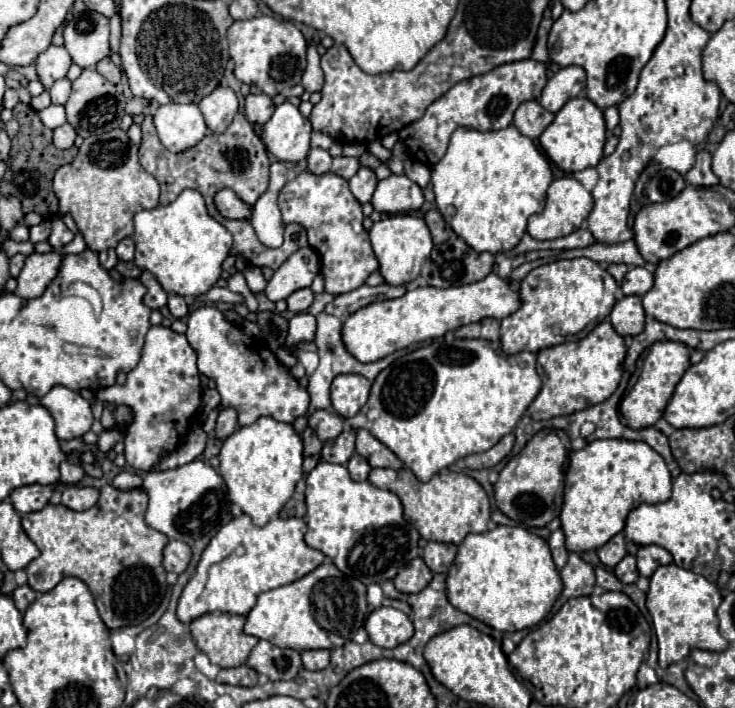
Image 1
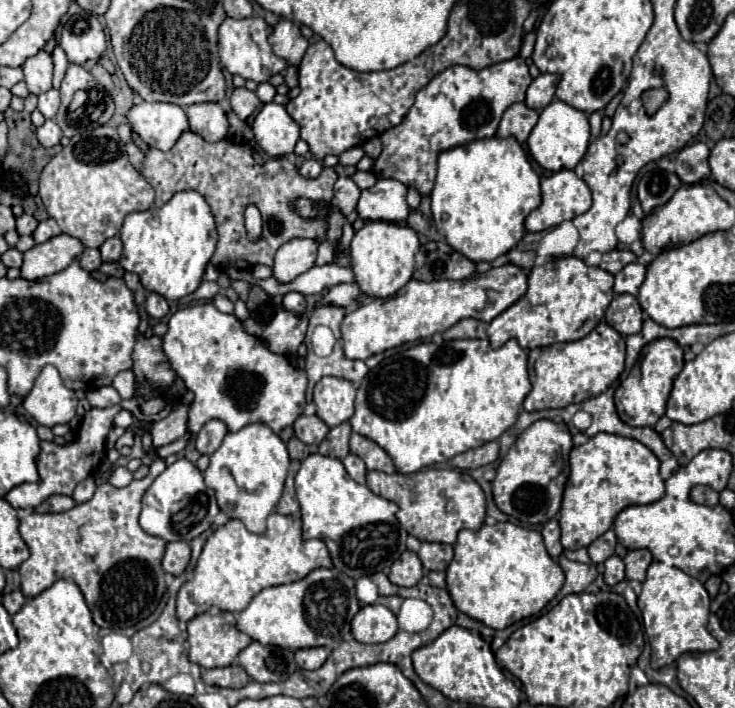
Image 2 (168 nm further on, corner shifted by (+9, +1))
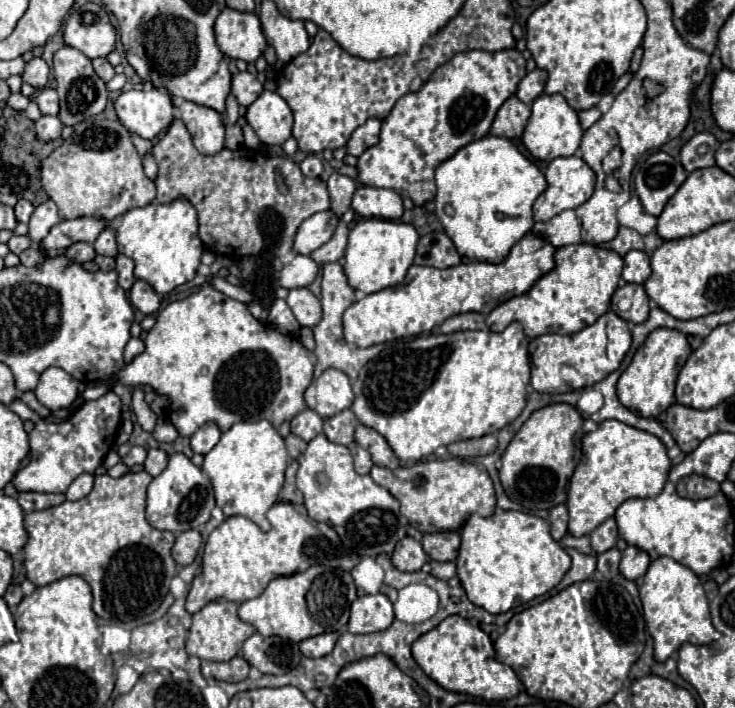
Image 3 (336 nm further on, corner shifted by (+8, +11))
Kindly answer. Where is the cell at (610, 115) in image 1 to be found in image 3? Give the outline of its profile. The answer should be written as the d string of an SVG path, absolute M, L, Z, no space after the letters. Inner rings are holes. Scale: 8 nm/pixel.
M589 108L589 110L579 112L579 122L581 122L581 128L583 128L583 130L591 128L599 118L601 118L601 112L599 112L597 108Z

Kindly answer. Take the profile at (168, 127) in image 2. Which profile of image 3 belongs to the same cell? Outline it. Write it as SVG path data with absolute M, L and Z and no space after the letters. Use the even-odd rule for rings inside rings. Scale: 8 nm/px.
M127 90L115 100L115 112L119 122L141 138L155 138L173 122L173 104L165 90Z

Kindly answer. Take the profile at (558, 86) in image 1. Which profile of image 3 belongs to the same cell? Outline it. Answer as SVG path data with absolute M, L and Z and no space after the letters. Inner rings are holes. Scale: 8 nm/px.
M533 70L533 72L525 74L525 78L519 82L519 88L517 88L515 96L521 102L531 104L543 92L545 82L547 82L547 72L545 70Z

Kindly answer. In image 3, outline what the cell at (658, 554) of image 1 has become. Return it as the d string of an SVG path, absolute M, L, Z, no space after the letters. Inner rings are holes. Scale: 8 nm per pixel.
M627 546L627 550L623 552L619 570L621 570L621 574L623 574L627 580L637 580L637 578L641 578L641 576L647 572L649 562L651 562L651 560L649 560L647 552L643 552L643 550L635 548L635 546Z

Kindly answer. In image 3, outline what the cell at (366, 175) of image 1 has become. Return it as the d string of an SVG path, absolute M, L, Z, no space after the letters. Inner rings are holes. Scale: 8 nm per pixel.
M335 172L327 180L327 190L331 196L331 210L337 216L343 216L343 212L351 206L351 198L357 190L357 182L353 178L347 178Z

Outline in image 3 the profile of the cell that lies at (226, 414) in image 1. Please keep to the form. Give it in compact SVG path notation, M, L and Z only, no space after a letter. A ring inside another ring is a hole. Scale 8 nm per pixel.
M205 424L191 436L191 448L197 454L207 454L219 442L219 428L215 424Z

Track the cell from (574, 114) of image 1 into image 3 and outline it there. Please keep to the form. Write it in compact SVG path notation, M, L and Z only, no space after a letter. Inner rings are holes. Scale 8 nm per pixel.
M541 94L531 104L531 116L527 120L527 128L523 130L523 144L537 160L551 162L559 156L573 156L581 144L581 136L583 136L583 128L579 124L577 112L565 102L563 96Z

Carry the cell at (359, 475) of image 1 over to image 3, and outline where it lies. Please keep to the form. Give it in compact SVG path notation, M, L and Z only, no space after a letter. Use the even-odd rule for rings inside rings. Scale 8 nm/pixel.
M353 446L351 454L355 458L355 470L357 470L357 474L369 474L369 470L373 466L371 454L365 448L359 448L359 446Z

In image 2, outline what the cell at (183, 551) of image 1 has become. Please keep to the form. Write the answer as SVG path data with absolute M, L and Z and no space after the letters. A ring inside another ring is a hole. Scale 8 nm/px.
M168 542L166 552L162 558L162 568L168 574L182 574L190 560L190 546L186 542Z

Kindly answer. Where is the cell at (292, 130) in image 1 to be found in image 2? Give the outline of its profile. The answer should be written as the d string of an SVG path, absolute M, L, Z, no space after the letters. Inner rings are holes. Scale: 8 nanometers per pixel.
M276 102L264 104L264 108L254 118L254 138L256 144L272 158L282 158L294 152L300 140L298 124L290 118L286 108Z

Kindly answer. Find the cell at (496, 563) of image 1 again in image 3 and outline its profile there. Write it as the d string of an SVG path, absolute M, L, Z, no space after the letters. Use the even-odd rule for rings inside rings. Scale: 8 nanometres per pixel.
M517 510L497 512L487 518L475 514L461 530L457 576L469 600L491 614L507 612L543 596L561 582L569 568L569 554L553 540L547 520L539 516Z

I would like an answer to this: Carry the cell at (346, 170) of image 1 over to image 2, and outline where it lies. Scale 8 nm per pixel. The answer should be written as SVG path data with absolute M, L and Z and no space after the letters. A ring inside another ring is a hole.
M186 130L180 136L180 144L174 144L170 152L150 148L144 156L140 174L156 190L156 206L166 204L180 190L196 190L210 204L216 228L218 244L212 256L214 266L240 266L238 270L250 270L244 266L266 264L272 266L276 250L292 238L314 238L322 240L326 224L320 220L302 220L296 212L290 210L290 200L306 196L310 200L320 200L330 204L334 196L334 182L338 174L334 168L324 166L318 178L302 178L298 168L285 157L272 158L264 166L258 166L252 156L250 144L240 144L234 140L206 142L202 136ZM292 192L292 196L290 196ZM256 204L264 218L264 232L258 242L250 242L244 228L244 208Z

